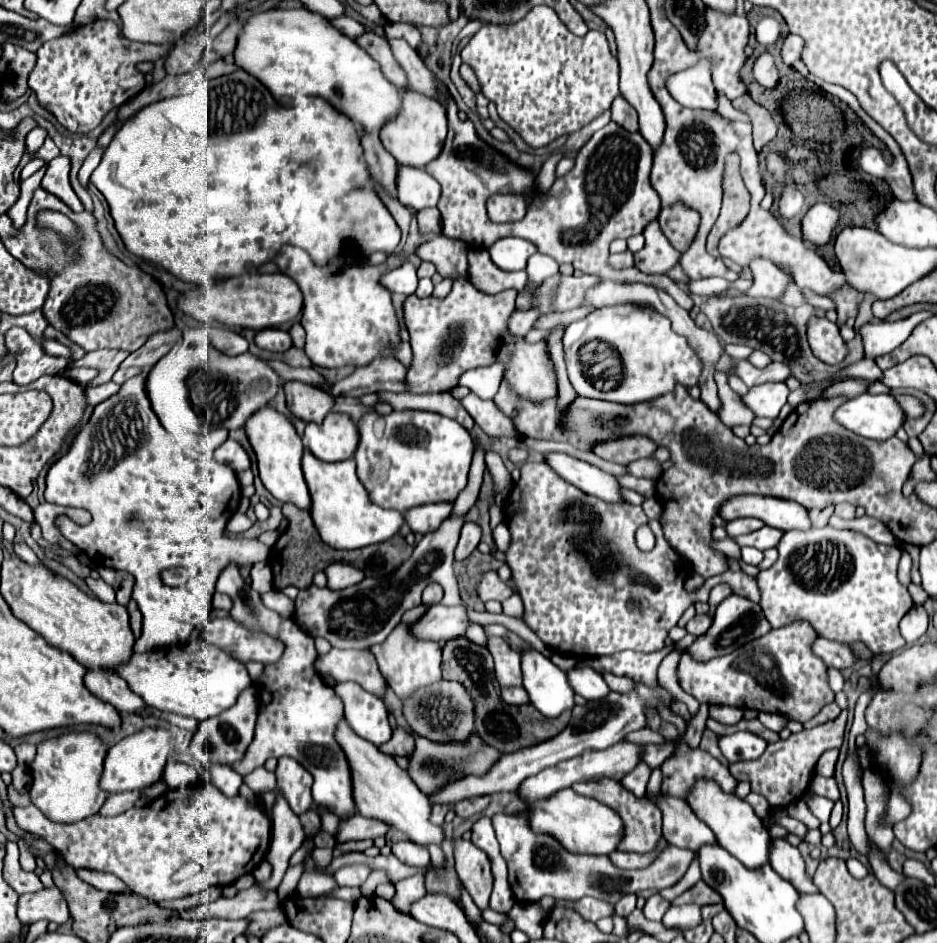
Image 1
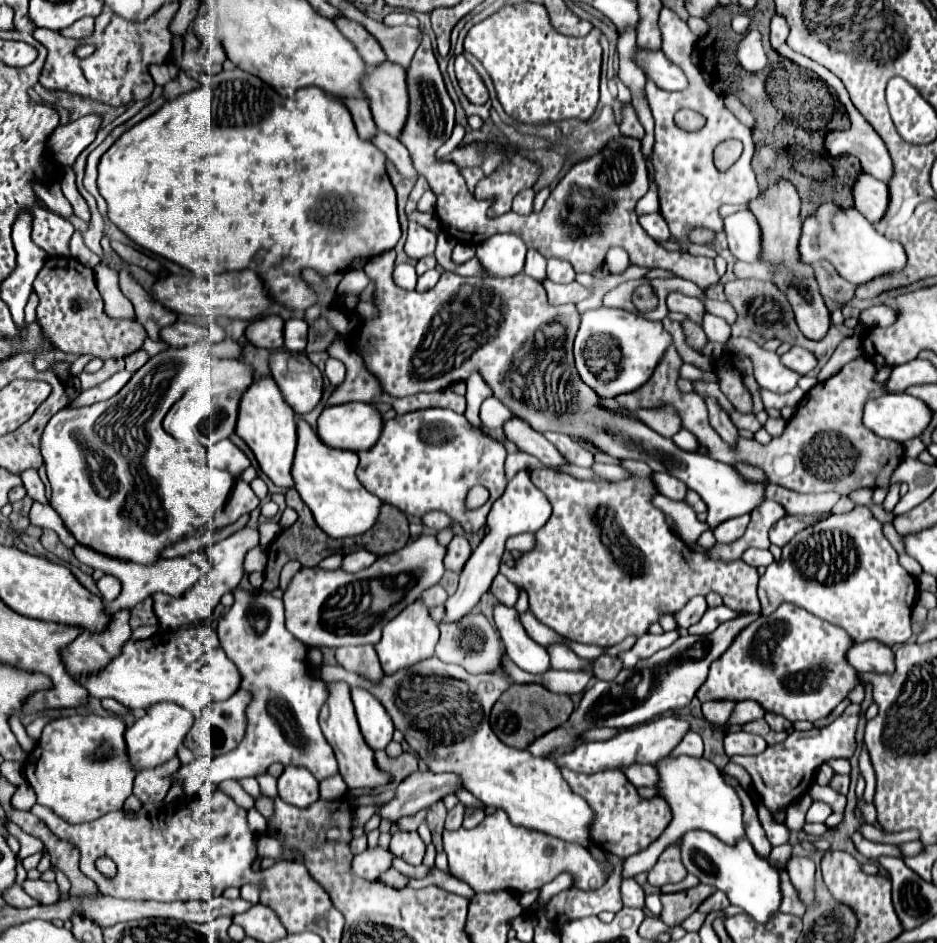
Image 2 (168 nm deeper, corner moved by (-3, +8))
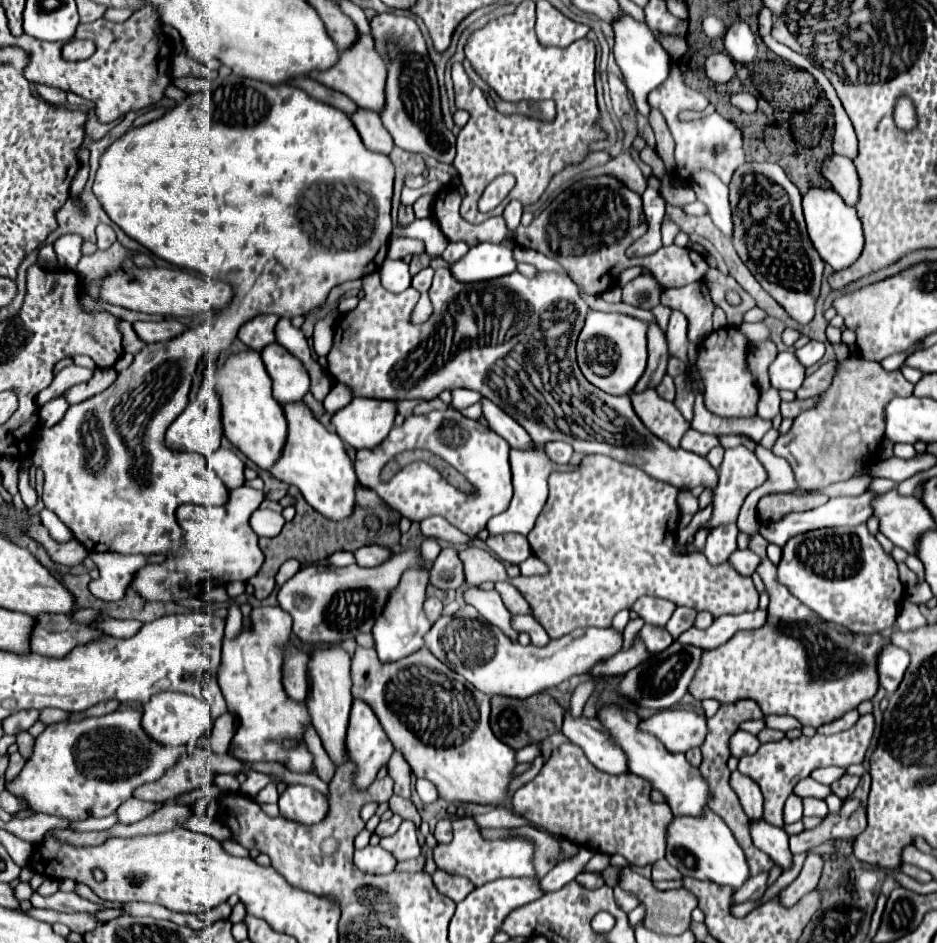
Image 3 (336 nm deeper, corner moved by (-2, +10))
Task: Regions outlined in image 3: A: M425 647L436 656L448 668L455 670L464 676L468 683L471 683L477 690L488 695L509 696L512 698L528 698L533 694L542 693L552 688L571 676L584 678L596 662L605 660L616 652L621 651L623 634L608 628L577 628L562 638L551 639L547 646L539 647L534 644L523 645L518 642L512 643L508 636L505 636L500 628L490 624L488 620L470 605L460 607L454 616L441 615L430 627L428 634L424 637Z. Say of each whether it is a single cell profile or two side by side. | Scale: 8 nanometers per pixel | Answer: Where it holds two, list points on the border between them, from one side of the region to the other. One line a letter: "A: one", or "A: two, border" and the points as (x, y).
A: one

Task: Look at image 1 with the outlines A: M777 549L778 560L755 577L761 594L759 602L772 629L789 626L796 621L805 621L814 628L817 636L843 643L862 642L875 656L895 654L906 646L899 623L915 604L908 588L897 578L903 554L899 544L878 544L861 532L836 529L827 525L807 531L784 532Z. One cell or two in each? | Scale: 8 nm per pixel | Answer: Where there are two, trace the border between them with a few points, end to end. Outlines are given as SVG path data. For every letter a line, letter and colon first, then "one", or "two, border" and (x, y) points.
A: one

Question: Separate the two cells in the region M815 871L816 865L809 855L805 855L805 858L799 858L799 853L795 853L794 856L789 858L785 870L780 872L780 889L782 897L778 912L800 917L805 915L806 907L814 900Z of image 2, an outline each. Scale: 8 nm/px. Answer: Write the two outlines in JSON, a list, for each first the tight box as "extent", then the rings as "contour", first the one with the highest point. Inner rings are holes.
[{"extent":[785,853,816,906],"contour":[[[799,853],[789,858],[785,867],[786,874],[799,891],[800,898],[808,906],[814,900],[814,879],[816,865],[809,855],[799,858]]]},{"extent":[778,871,807,917],"contour":[[[786,871],[780,872],[780,889],[782,897],[778,912],[803,917],[807,905],[800,898],[799,891],[793,886]]]}]

